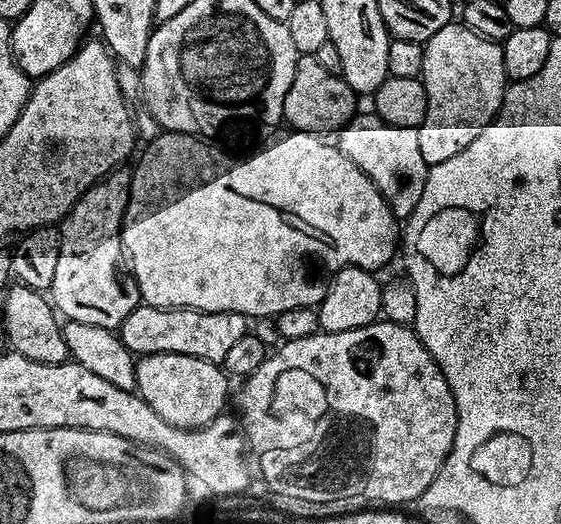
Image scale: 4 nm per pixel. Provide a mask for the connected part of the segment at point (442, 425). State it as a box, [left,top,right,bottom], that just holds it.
[237,319,457,506]

